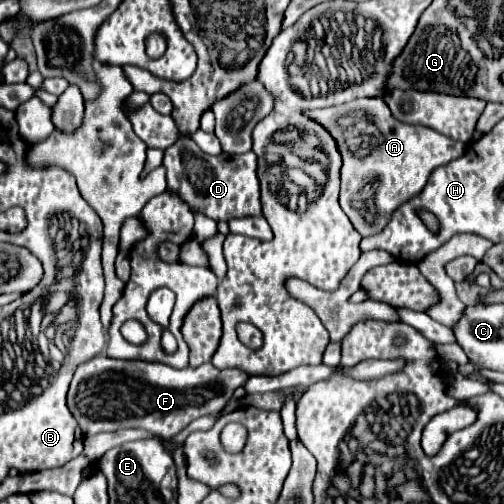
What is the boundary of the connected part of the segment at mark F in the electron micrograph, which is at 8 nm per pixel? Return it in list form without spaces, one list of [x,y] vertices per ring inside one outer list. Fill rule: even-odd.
[[[96,356],[74,372],[68,408],[86,436],[140,426],[170,440],[192,420],[220,412],[234,390],[244,386],[248,378],[244,370],[218,370],[210,362],[198,368],[176,370],[160,362],[116,362],[108,356]]]

